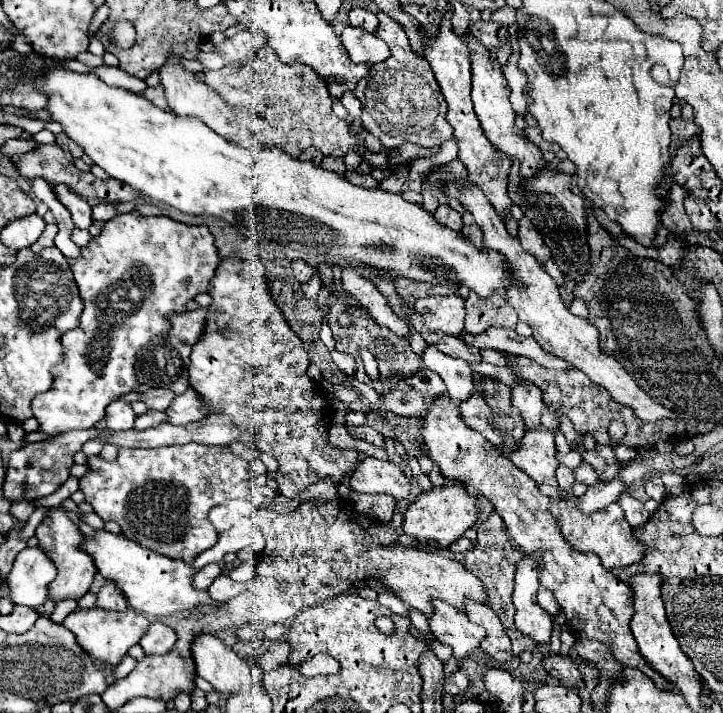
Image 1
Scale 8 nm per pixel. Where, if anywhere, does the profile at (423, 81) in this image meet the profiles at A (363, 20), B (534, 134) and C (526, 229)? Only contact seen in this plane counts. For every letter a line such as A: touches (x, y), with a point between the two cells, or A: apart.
A: touches (379, 23)
B: apart
C: apart

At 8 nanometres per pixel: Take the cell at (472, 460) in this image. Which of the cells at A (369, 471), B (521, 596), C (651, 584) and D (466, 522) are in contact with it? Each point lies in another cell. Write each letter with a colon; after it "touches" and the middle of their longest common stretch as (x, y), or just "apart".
A: apart
B: touches (538, 574)
C: touches (637, 644)
D: touches (465, 485)

